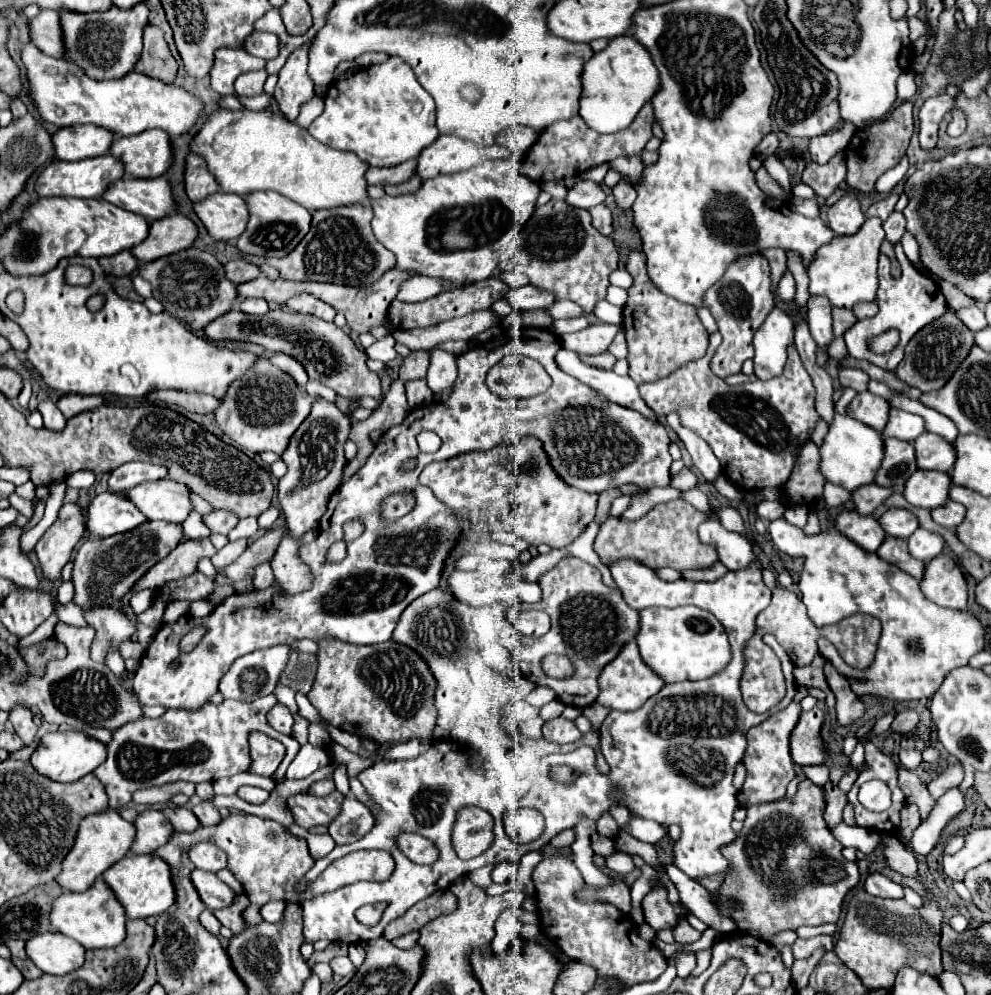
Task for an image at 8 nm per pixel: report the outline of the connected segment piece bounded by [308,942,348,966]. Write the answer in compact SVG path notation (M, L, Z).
M332 942L324 952L314 952L314 954L310 956L308 964L314 966L314 964L318 964L318 962L330 962L330 960L336 958L336 956L346 956L346 954L348 954L348 946L346 946L346 944L342 944L342 942Z

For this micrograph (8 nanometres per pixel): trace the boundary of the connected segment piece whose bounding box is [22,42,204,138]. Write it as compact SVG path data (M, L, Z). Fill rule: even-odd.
M32 42L22 50L22 62L28 70L30 96L34 104L38 106L42 118L56 126L96 124L118 136L132 136L150 128L162 128L170 136L178 138L196 124L204 108L202 100L188 90L138 72L130 72L122 80L96 82L72 62L38 52Z

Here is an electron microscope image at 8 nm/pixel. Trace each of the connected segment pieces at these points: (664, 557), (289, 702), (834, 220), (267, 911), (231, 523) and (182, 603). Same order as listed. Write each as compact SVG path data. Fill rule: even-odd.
M672 500L672 502L662 502L662 504L656 504L646 516L642 516L640 520L636 522L624 522L620 518L608 518L602 526L600 526L600 532L594 540L594 550L596 554L600 556L602 564L610 564L610 562L616 562L616 560L624 560L624 558L632 558L652 570L658 570L658 568L674 568L674 570L696 570L696 568L710 568L714 562L718 562L718 552L712 544L702 544L700 538L698 538L698 526L708 518L706 512L700 512L696 510L692 504L688 502L682 502L682 500Z
M278 682L272 694L276 696L278 702L282 702L284 706L288 706L292 712L298 712L298 706L296 706L296 702L294 702L294 690L292 690L292 688L286 688L284 684Z
M846 194L828 208L828 226L836 234L854 234L864 224L864 214L856 196Z
M270 900L266 902L262 908L260 908L260 916L266 920L266 922L280 922L282 920L282 914L284 914L284 902L282 900Z
M214 510L212 514L204 516L204 524L216 534L228 534L236 526L236 522L238 518L228 510Z
M174 600L166 606L162 622L176 622L180 616L186 616L190 610L190 602L188 600Z

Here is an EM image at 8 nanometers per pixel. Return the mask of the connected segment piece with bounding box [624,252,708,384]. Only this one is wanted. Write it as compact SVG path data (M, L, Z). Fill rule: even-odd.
M632 252L626 262L626 270L632 274L634 284L628 290L628 304L624 308L624 332L628 342L628 362L630 378L636 384L654 382L670 376L680 366L694 362L706 354L708 334L694 310L664 292L660 292L646 274L646 256L642 252Z

